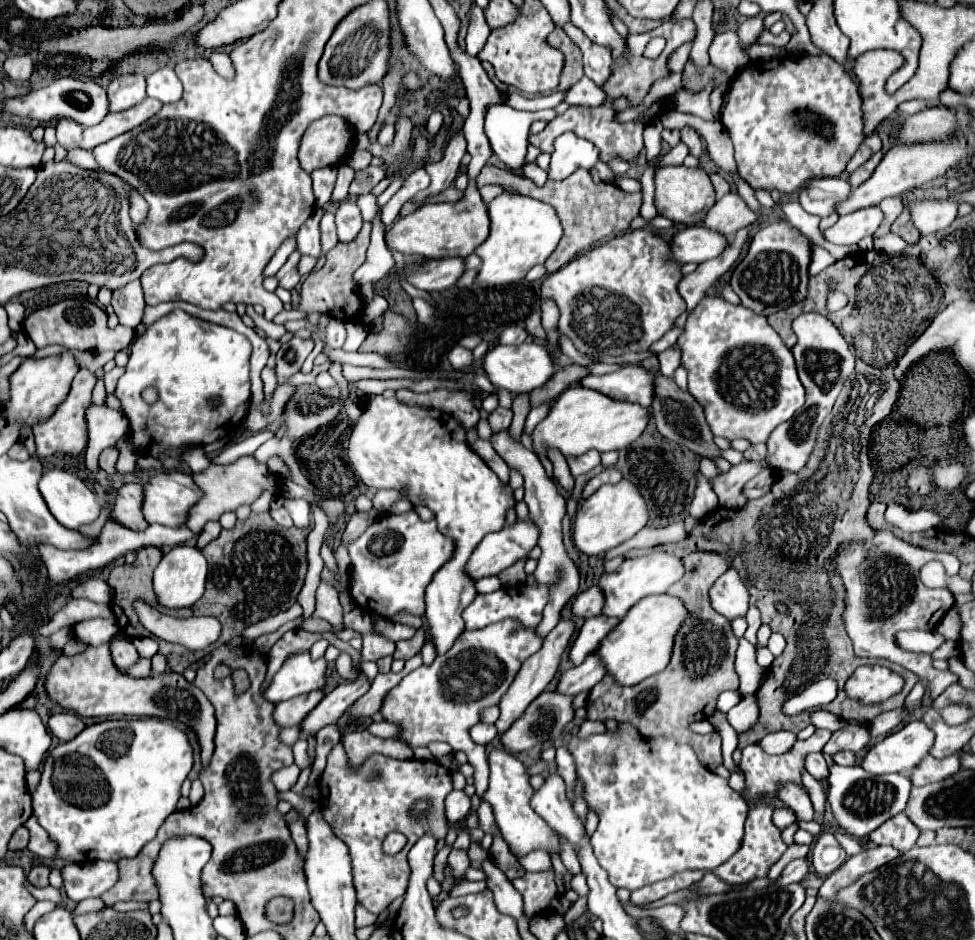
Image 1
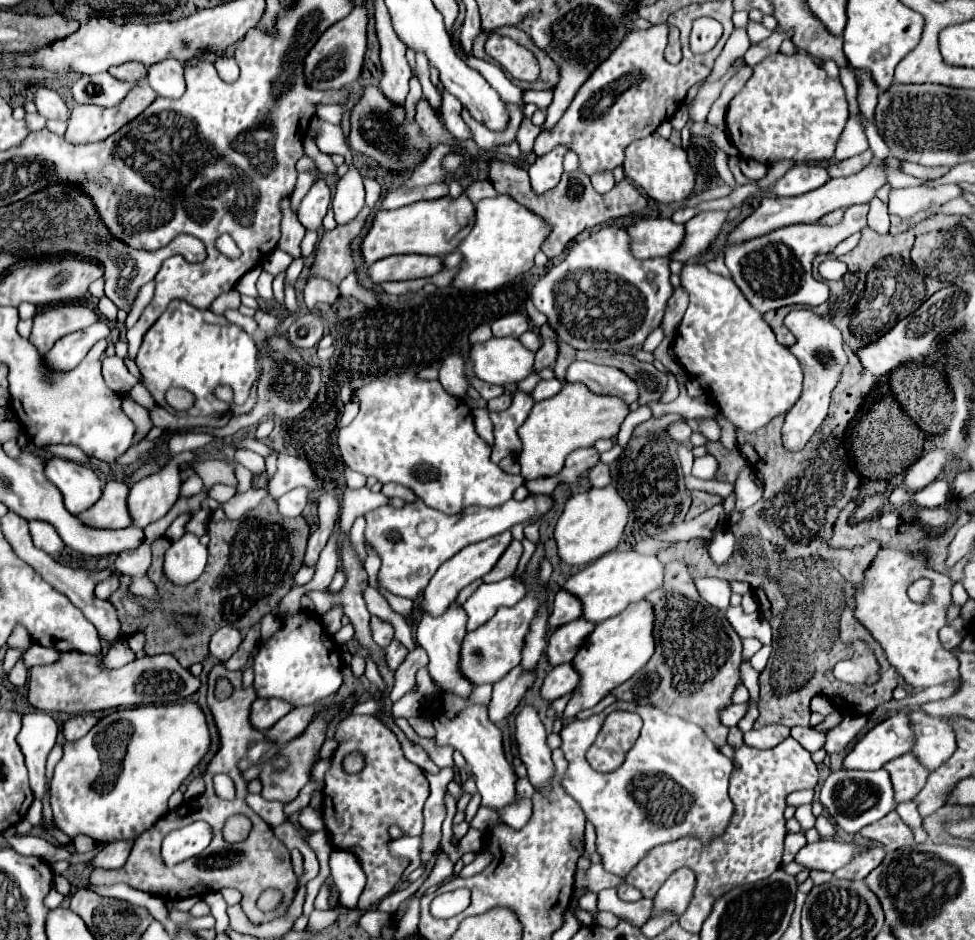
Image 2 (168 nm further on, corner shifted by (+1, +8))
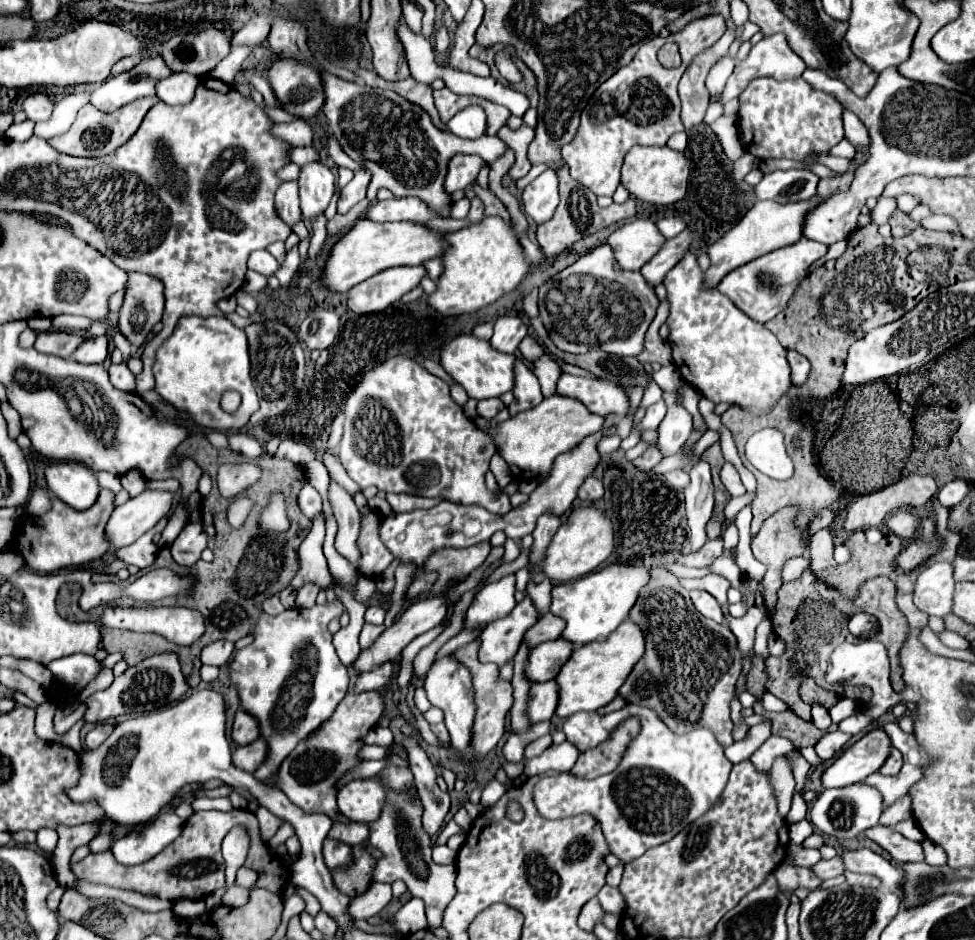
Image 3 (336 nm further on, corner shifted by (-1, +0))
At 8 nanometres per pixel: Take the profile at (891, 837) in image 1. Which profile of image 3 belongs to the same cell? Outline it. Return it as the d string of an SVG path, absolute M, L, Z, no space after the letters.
M875 825L865 831L865 837L881 845L897 863L907 863L907 861L923 861L923 849L921 843L905 839L901 833L897 833L891 827L885 825Z

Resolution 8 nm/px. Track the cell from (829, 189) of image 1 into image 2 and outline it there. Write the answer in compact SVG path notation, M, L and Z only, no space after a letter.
M797 165L771 185L771 193L781 197L793 197L793 195L813 191L825 185L827 181L829 181L829 175L823 165Z

